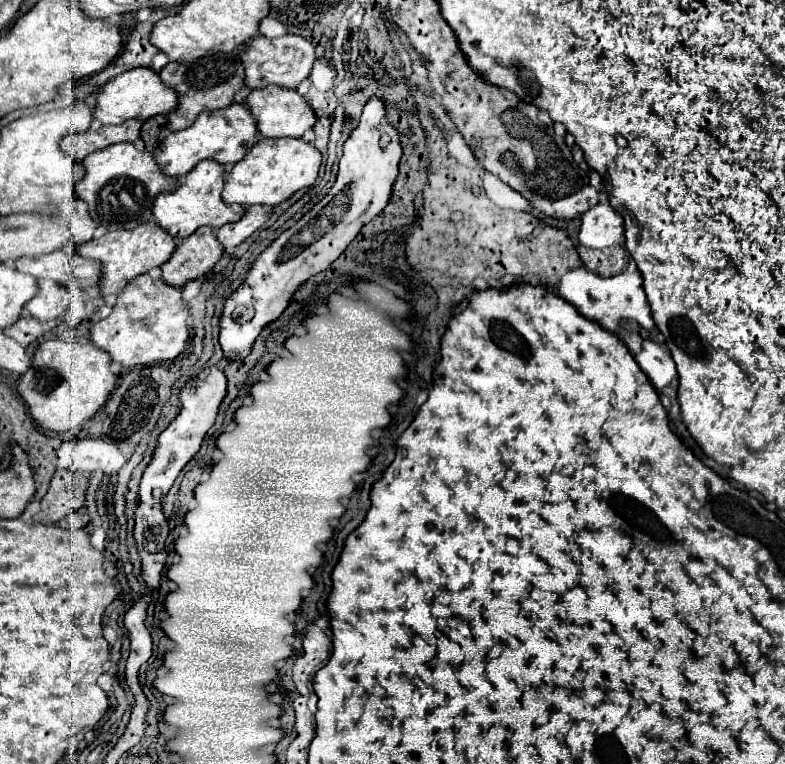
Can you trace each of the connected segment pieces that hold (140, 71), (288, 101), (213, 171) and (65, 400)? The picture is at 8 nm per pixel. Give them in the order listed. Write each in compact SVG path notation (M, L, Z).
M136 68L128 70L124 74L118 74L110 82L106 82L100 88L100 94L96 98L94 118L102 124L124 124L126 120L140 120L146 122L152 116L168 116L178 108L180 100L176 96L176 90L170 90L158 76L158 72L150 68Z
M266 86L260 90L252 90L250 96L246 98L246 104L254 114L254 118L258 118L258 130L260 136L264 138L280 138L280 136L300 138L318 120L312 106L296 90L286 90L280 86Z
M204 160L186 174L184 184L176 192L162 192L156 196L156 202L152 208L154 220L158 226L162 226L166 232L170 232L174 236L177 245L184 238L188 238L188 234L194 234L202 226L222 228L244 216L244 212L246 212L244 206L226 204L220 196L224 190L224 174L226 174L224 164L214 162L214 160Z
M48 338L40 342L32 358L32 368L20 376L18 390L36 424L48 432L70 432L82 428L108 400L116 388L112 358L94 344Z

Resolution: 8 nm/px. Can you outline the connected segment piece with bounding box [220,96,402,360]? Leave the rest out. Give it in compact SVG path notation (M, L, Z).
M372 96L368 100L358 126L352 130L350 138L344 144L344 156L340 158L340 168L338 168L338 176L336 176L332 190L308 214L304 214L304 218L296 226L288 228L278 240L274 240L260 254L260 258L254 262L252 270L246 274L244 284L226 300L224 316L222 316L222 324L220 324L220 344L222 344L226 360L232 360L236 356L248 356L260 330L266 324L270 324L272 320L276 320L286 310L286 306L288 306L292 294L298 290L298 286L302 282L306 282L310 276L326 270L346 250L346 246L356 238L360 228L364 224L368 224L388 204L392 184L398 176L398 164L402 160L402 144L400 144L400 132L386 120L386 110L388 110L388 106L382 98Z

